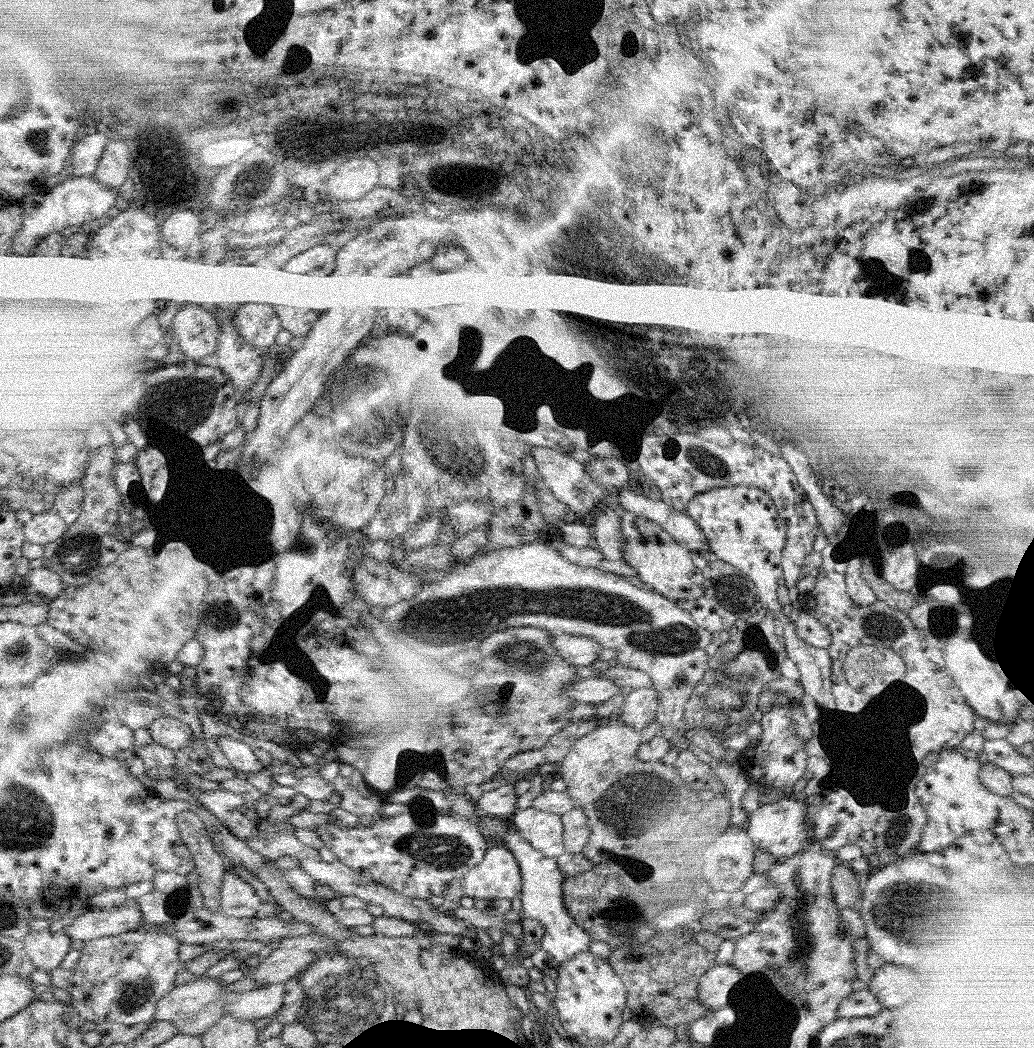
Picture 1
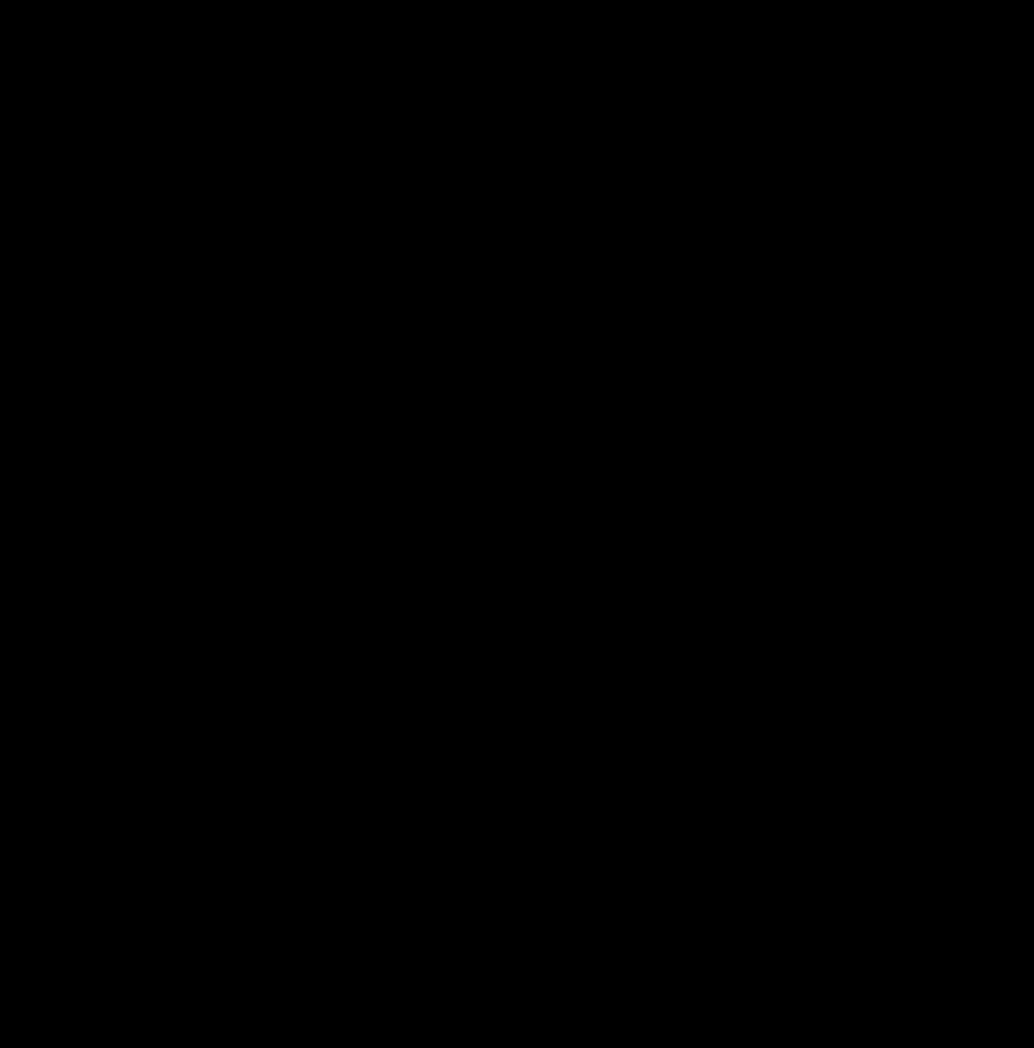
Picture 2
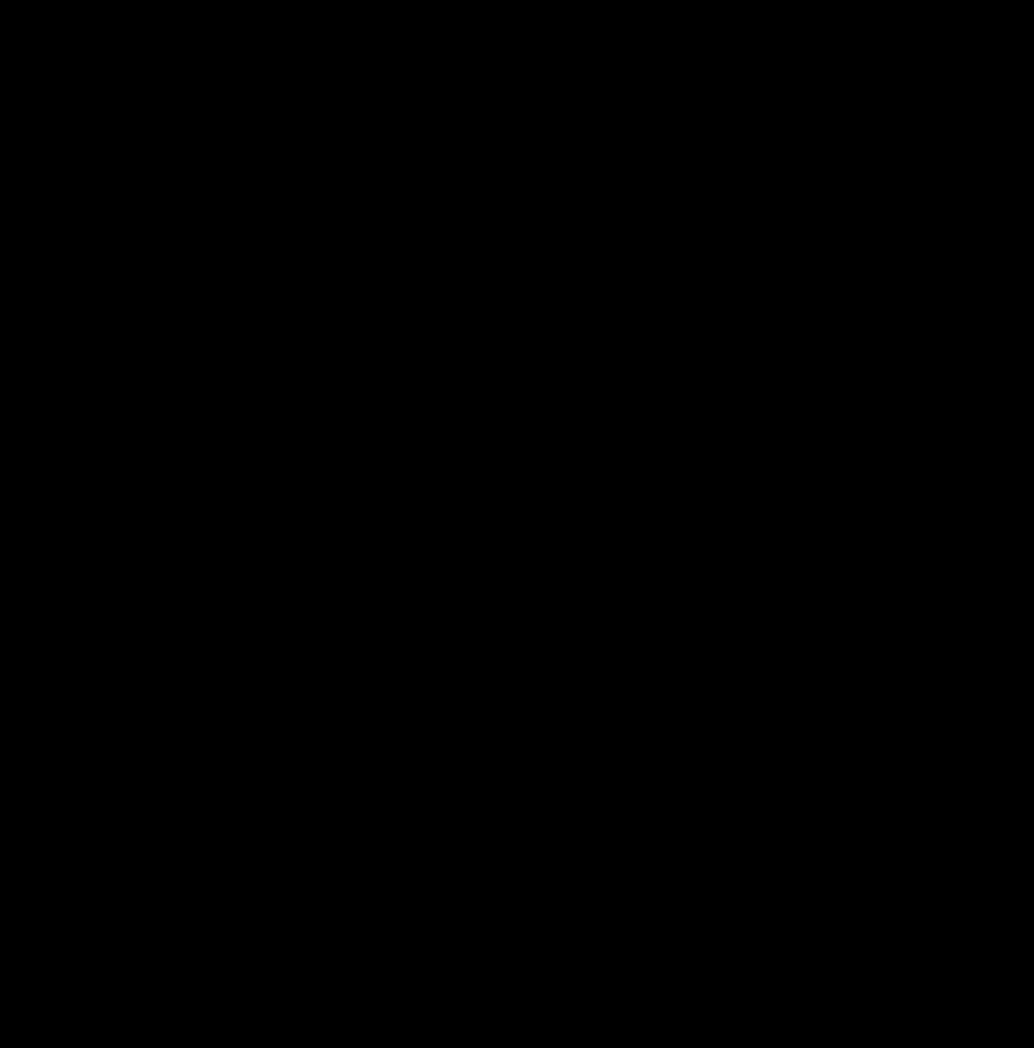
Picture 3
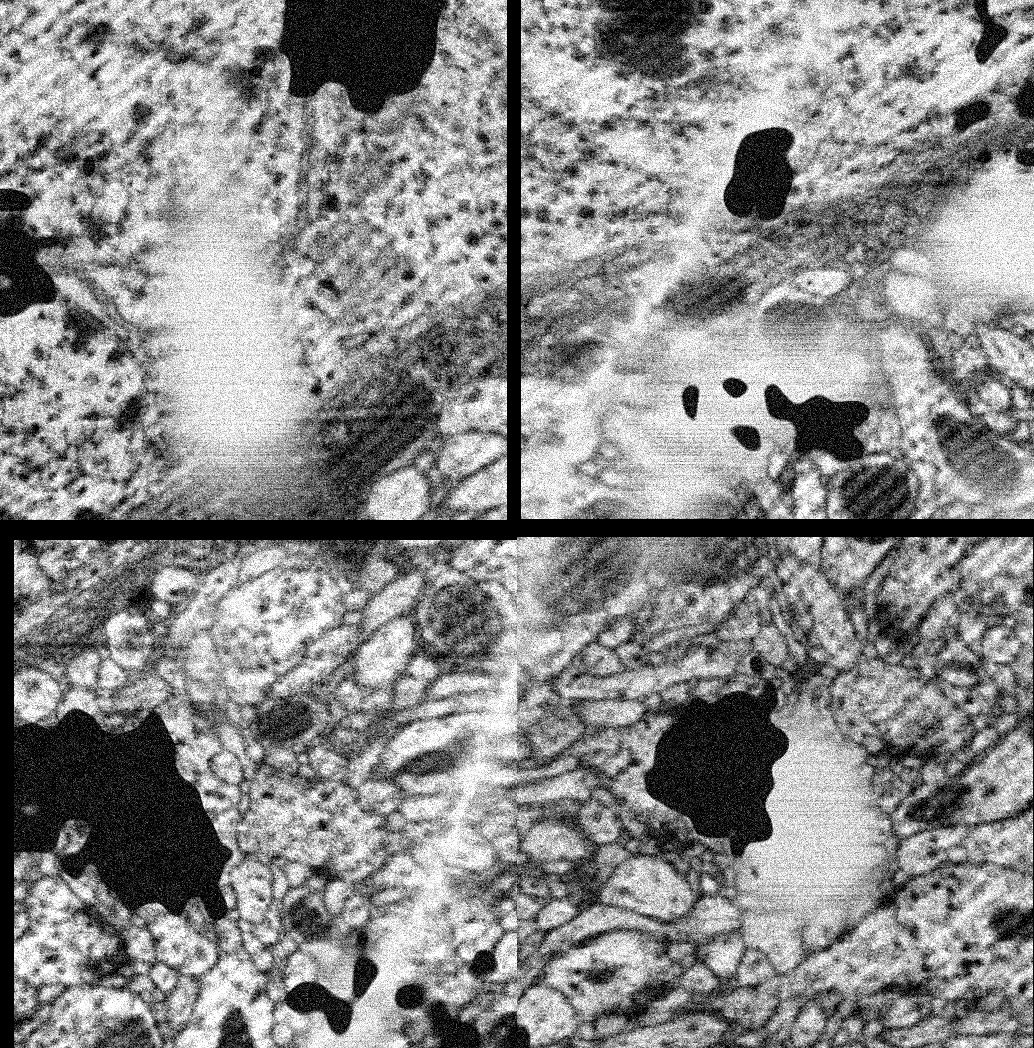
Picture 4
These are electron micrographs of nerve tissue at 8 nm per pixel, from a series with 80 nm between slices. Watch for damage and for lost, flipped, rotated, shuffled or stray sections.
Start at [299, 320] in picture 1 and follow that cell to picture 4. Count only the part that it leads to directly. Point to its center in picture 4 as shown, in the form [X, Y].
[751, 458]

